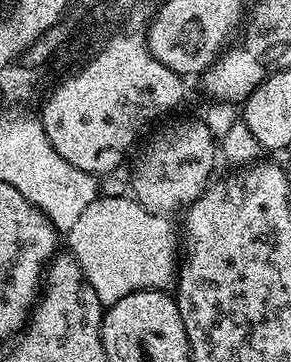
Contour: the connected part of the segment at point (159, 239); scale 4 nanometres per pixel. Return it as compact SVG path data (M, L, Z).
M106 194L96 196L65 233L65 244L71 247L71 259L81 266L89 286L93 286L97 298L105 306L140 291L139 272L165 271L171 239L177 236L166 215L150 212L138 200L126 198Z

